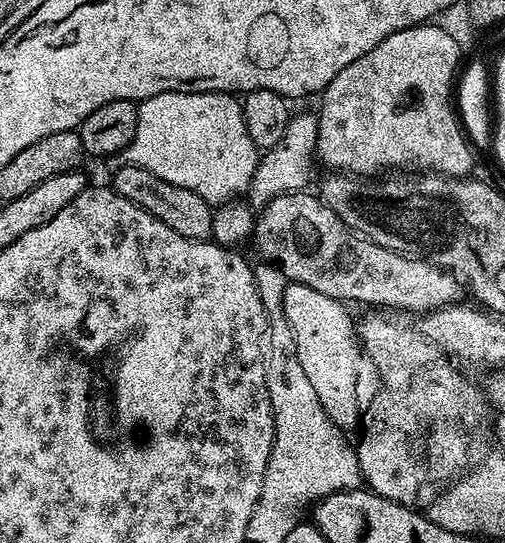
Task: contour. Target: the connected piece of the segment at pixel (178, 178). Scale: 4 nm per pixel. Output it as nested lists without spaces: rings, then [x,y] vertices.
[[[164,92],[151,98],[143,98],[137,103],[137,107],[136,136],[130,141],[130,147],[124,151],[125,161],[129,165],[144,168],[160,176],[160,180],[168,180],[168,184],[188,188],[188,192],[196,192],[196,196],[200,196],[214,208],[224,202],[233,202],[247,193],[252,184],[253,173],[256,172],[260,151],[252,144],[252,136],[248,136],[241,101],[233,93]]]

